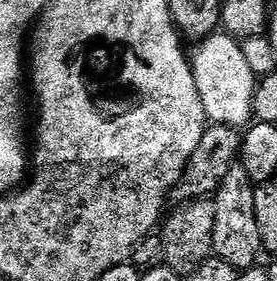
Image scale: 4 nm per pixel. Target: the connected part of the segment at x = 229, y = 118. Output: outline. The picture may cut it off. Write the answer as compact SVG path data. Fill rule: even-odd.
M215 32L201 39L189 55L190 69L194 72L196 88L204 104L204 112L211 123L220 126L246 128L254 115L254 90L259 79L252 72L248 60L244 60L242 42L225 32Z

